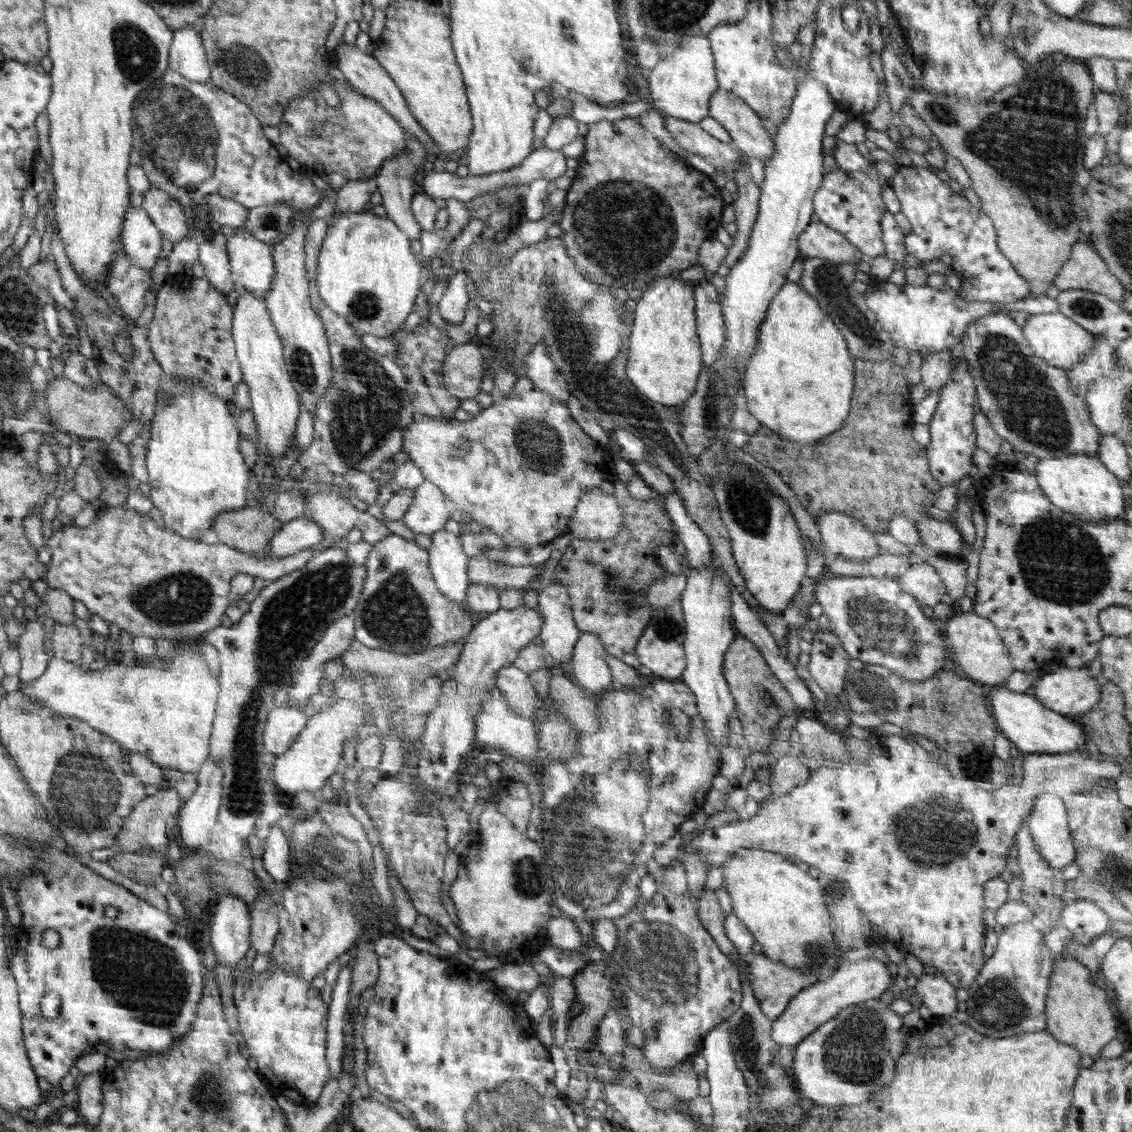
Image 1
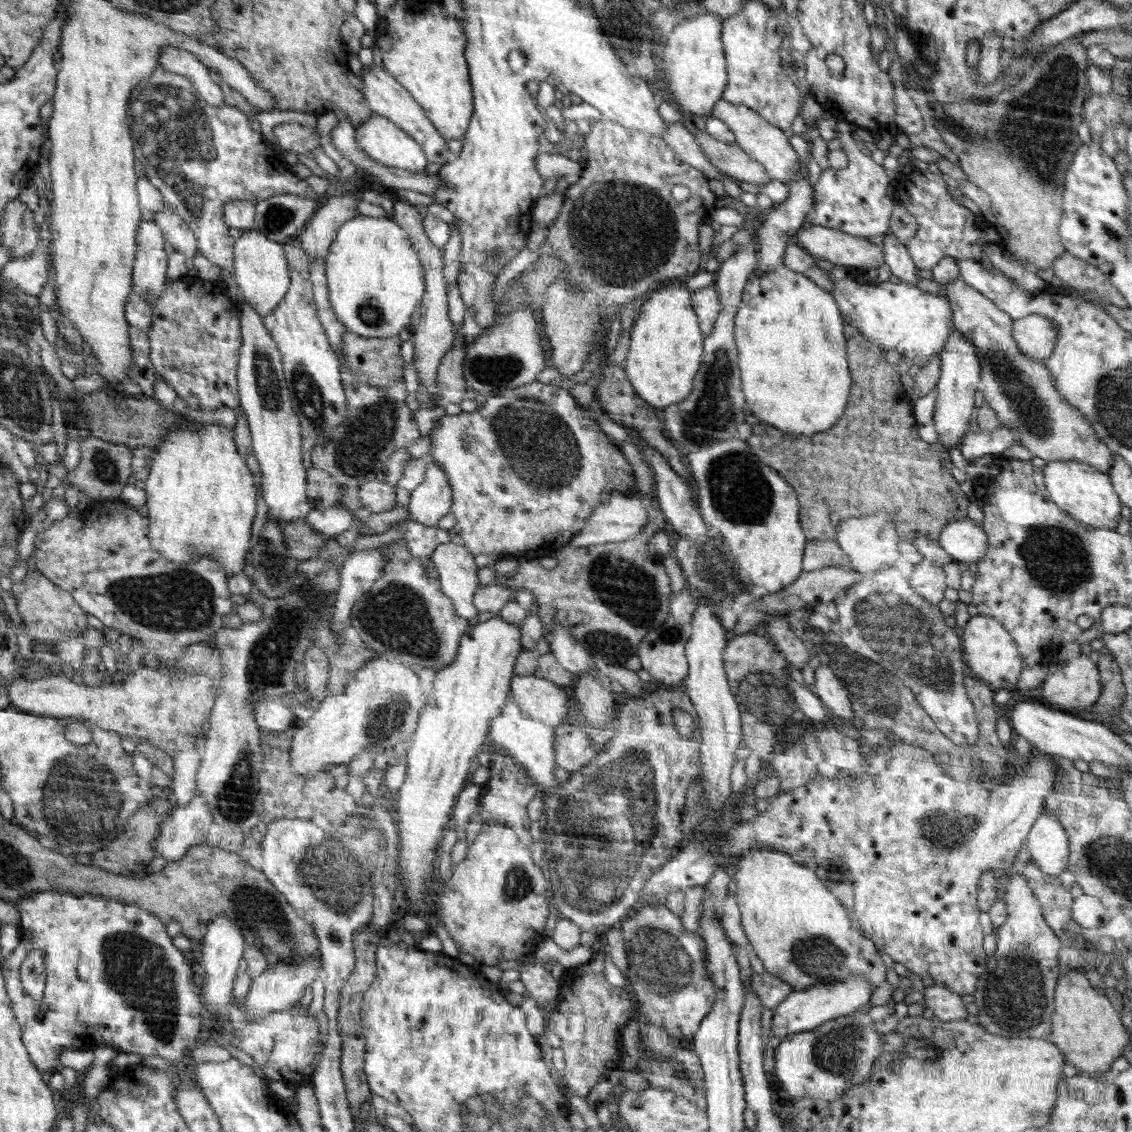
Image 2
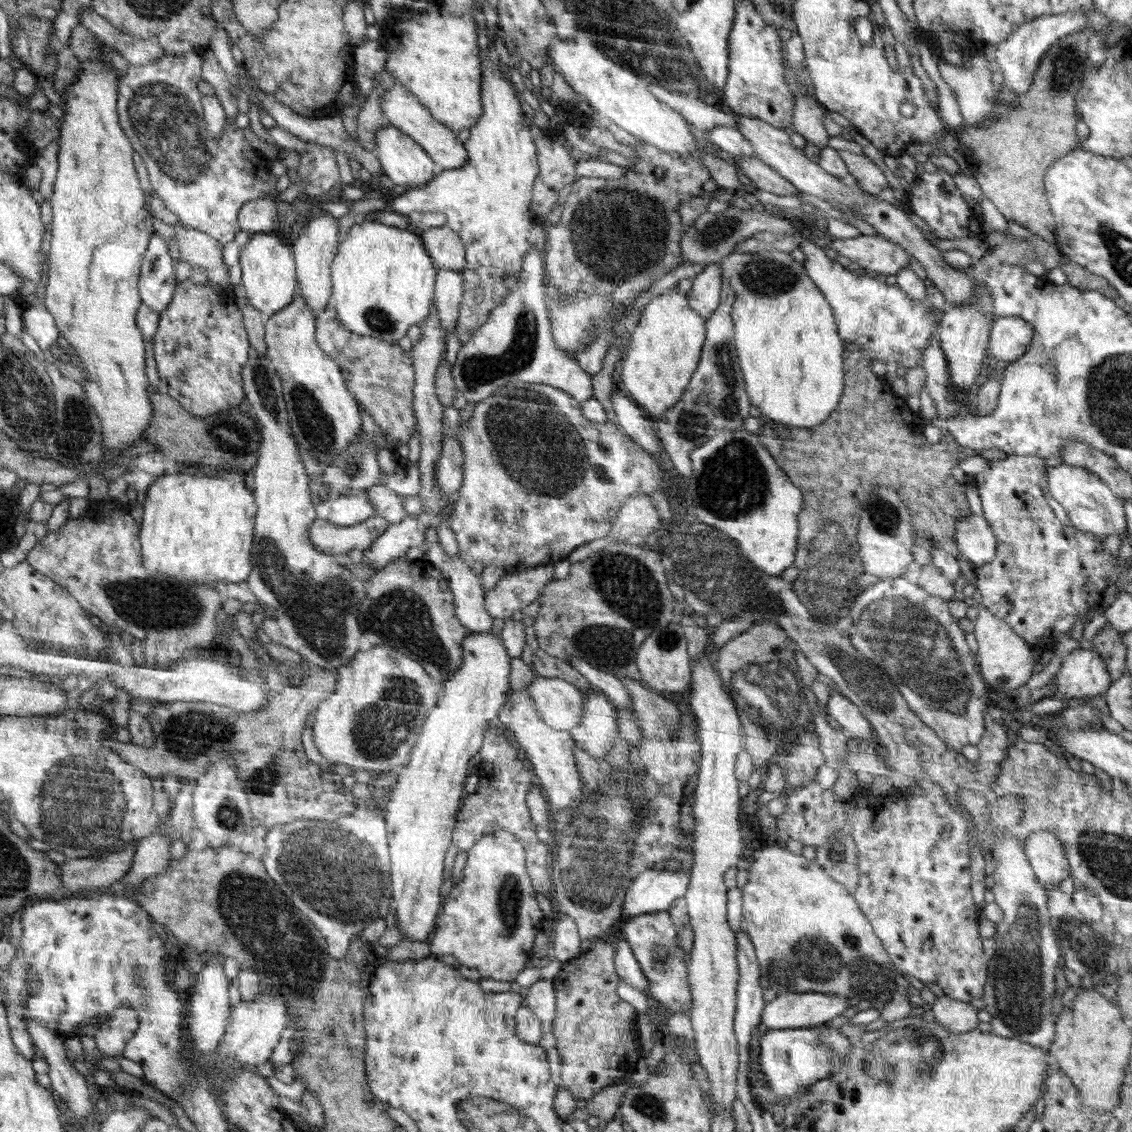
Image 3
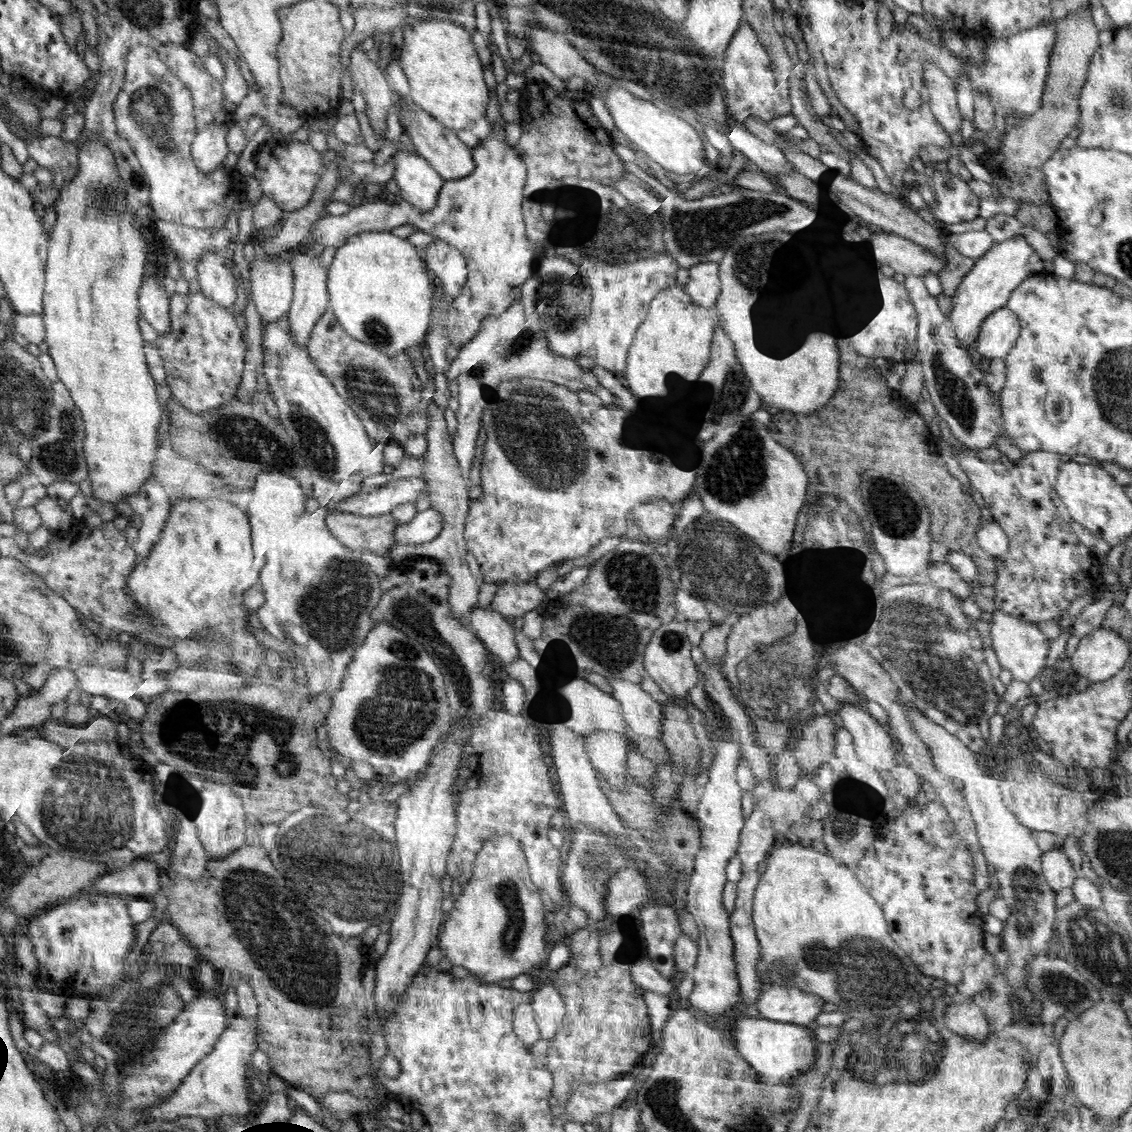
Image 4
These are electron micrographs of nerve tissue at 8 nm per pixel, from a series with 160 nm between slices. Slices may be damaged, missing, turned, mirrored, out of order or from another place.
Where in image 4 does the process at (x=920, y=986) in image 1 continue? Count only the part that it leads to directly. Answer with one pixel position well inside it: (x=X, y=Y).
(x=966, y=1019)

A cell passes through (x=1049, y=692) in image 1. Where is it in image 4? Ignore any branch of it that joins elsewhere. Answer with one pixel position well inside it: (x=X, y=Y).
(x=1102, y=654)

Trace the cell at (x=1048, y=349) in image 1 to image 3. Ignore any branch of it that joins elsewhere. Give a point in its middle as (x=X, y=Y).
(x=1009, y=338)

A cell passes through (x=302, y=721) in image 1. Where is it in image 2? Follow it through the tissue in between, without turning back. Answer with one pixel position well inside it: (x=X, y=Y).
(x=272, y=716)

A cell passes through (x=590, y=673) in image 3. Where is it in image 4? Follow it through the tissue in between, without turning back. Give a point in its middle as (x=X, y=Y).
(x=644, y=717)

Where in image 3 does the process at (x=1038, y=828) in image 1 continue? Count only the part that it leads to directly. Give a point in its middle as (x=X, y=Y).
(x=1044, y=852)

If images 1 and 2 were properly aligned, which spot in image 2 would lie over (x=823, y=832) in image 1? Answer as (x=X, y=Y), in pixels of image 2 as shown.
(x=823, y=832)

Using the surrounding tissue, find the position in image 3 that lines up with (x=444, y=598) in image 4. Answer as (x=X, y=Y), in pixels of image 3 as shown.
(x=439, y=603)

